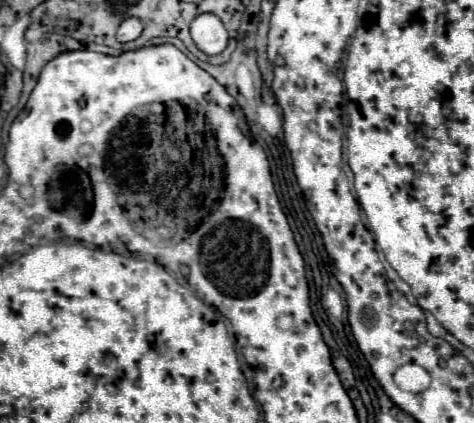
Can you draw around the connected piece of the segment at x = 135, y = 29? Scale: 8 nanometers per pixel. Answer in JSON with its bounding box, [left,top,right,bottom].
[117,18,143,42]

